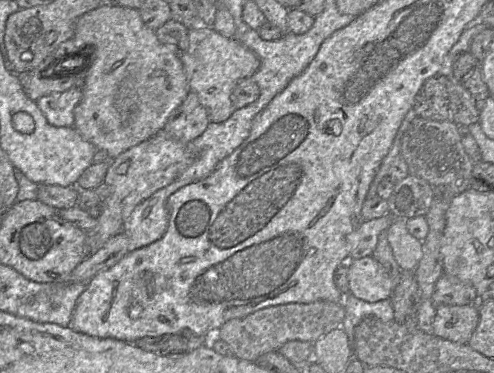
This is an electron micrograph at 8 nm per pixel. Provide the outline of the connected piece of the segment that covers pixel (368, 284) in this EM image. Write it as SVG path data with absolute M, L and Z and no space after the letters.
M372 256L350 261L348 267L349 293L367 302L390 299L395 281Z

